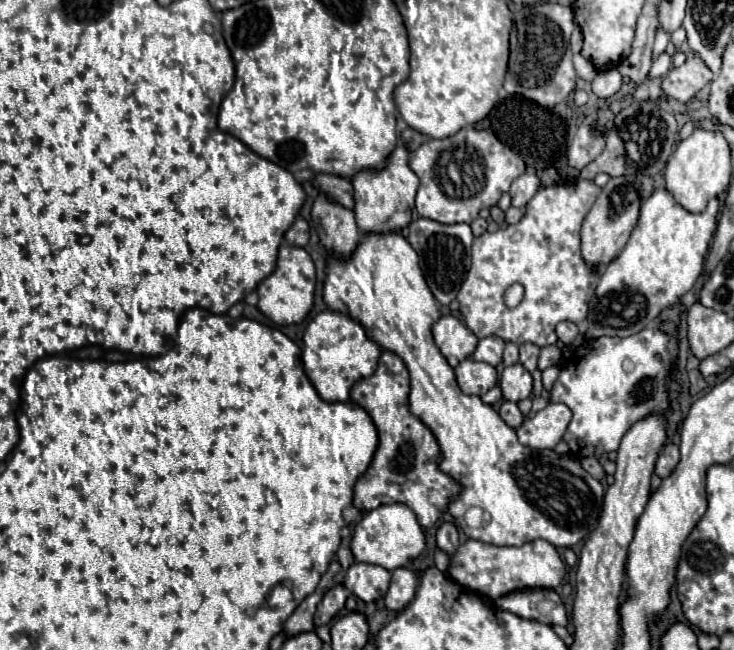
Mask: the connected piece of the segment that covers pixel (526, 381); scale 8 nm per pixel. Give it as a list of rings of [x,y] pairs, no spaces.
[[[511,364],[503,370],[499,384],[505,400],[519,402],[523,398],[529,398],[533,388],[533,378],[531,378],[531,372],[527,372],[521,364]]]

